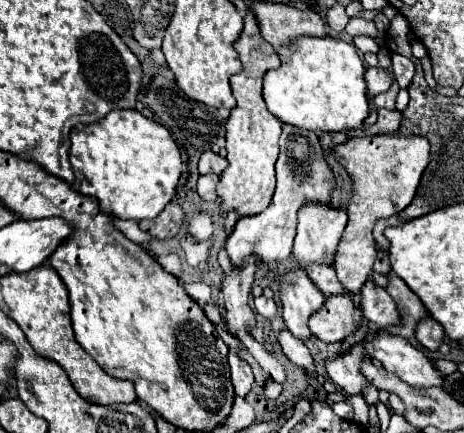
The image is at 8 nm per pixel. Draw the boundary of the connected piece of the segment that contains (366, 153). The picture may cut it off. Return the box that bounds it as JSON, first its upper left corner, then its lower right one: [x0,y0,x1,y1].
[335,132,431,292]

